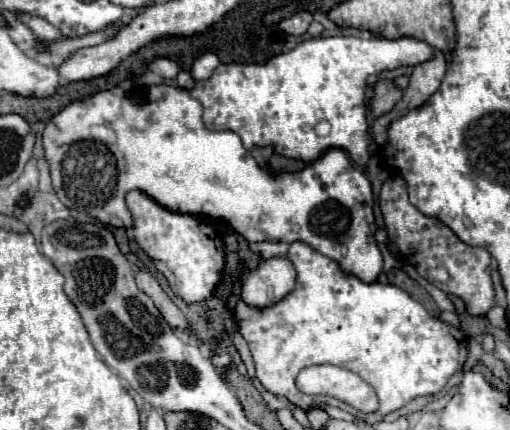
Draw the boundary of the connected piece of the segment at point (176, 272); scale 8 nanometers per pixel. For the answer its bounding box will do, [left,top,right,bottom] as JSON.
[126,190,224,304]

